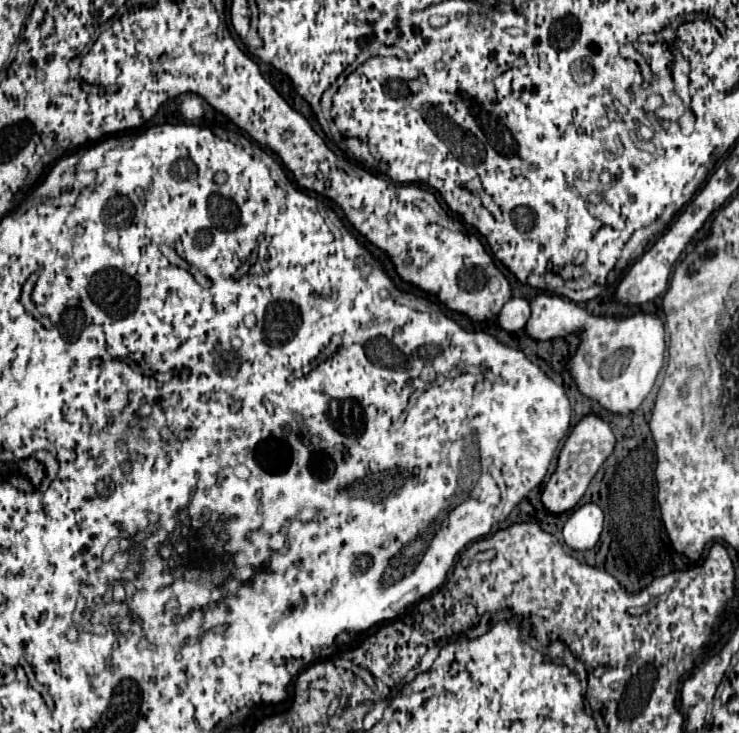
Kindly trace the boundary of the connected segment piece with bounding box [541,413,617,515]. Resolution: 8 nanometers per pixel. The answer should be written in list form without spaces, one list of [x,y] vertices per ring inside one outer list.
[[[595,413],[585,415],[573,427],[573,431],[569,433],[565,445],[559,451],[557,467],[551,473],[547,485],[545,485],[543,493],[541,493],[543,507],[549,513],[553,513],[553,515],[561,515],[561,513],[571,511],[579,503],[579,499],[585,495],[591,479],[595,477],[595,473],[599,471],[599,467],[603,465],[603,461],[613,453],[615,445],[617,445],[617,437],[613,433],[613,427],[603,417],[599,417]]]

